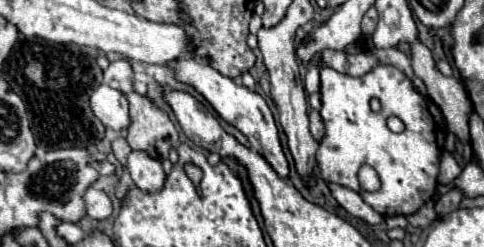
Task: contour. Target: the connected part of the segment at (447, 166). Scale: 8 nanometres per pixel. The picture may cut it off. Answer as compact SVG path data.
M450 152L442 154L442 162L440 162L440 174L438 174L438 182L440 184L450 184L458 178L458 174L462 172L462 168L458 166L458 162L450 156Z

